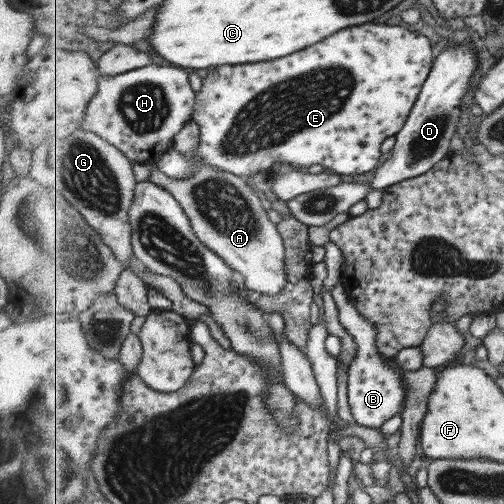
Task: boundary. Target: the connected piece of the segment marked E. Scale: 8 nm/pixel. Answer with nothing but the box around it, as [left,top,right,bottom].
[157,21,433,180]

